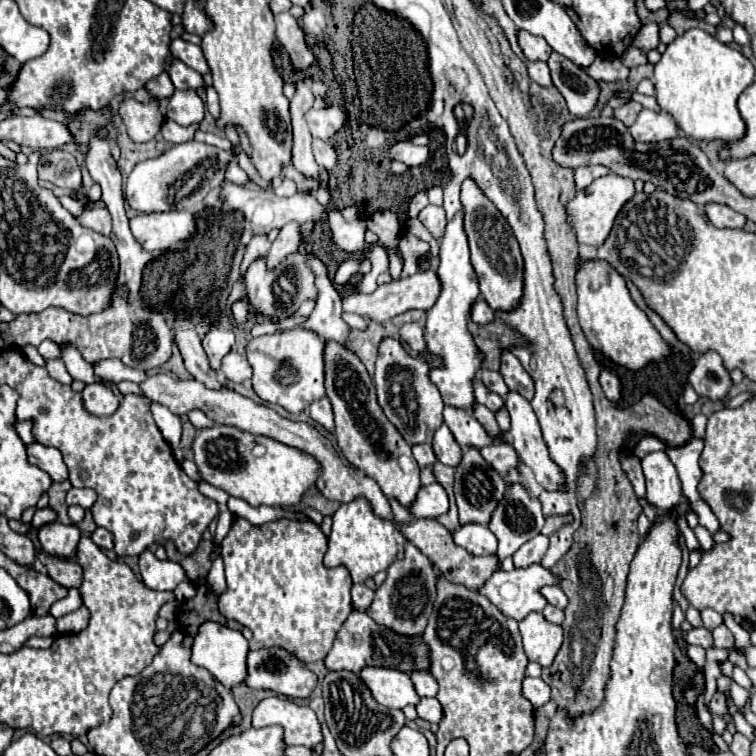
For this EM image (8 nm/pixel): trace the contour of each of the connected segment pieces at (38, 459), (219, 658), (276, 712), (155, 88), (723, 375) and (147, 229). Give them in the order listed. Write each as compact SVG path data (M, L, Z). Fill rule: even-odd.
M32 443L26 445L28 461L42 471L46 471L54 481L64 481L68 479L68 469L62 461L62 453L56 447L46 447L42 443Z
M204 621L198 627L198 633L194 635L194 641L192 641L192 663L208 669L226 689L232 689L234 685L244 681L244 677L246 677L246 655L248 655L246 637L236 629L230 629L226 625L214 623L214 621Z
M278 695L262 699L252 713L254 729L268 725L278 725L284 729L282 739L286 745L304 745L312 749L316 743L324 741L322 725L316 713L310 707L296 705L294 701Z
M164 71L162 75L158 75L156 79L150 79L150 83L146 83L146 91L154 99L160 101L160 99L166 99L174 93L174 85L172 85L168 73Z
M714 351L698 353L688 373L688 383L700 397L706 397L710 401L722 401L732 387L730 375L722 365L720 355Z
M188 211L148 213L132 217L130 229L142 249L158 251L176 247L184 239L190 239L196 231L196 219Z

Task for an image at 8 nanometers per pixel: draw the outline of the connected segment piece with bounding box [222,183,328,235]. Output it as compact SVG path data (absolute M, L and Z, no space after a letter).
M226 183L222 195L224 195L224 201L228 203L228 207L230 207L230 199L232 199L232 209L240 209L244 213L244 217L252 223L253 232L256 234L268 235L270 229L280 229L284 223L290 223L290 221L298 221L298 223L308 223L310 219L314 219L314 223L328 221L326 207L320 205L314 199L314 195L296 193L294 197L280 199L270 189L260 189L260 187L244 189L244 187L234 185L234 183Z

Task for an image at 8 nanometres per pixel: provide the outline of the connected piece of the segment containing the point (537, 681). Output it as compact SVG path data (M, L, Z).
M524 677L522 681L522 695L534 705L542 707L550 701L550 687L540 677Z

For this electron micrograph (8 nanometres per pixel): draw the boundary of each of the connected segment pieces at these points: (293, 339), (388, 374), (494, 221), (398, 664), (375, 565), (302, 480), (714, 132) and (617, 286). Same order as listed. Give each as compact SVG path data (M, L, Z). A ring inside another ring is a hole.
M290 329L276 335L250 339L246 357L254 369L252 387L256 395L272 405L280 405L290 413L304 411L312 401L324 397L324 341L312 331Z
M384 337L378 347L378 359L374 369L374 383L378 391L378 403L384 415L394 423L400 435L410 443L430 443L434 431L442 425L442 397L440 391L430 383L430 365L408 353L394 337Z
M466 179L462 185L462 205L464 205L464 229L470 243L472 267L478 277L480 295L494 311L514 311L522 303L522 283L524 283L524 263L518 241L500 215L500 211L480 193L472 179Z
M352 611L350 617L344 621L340 631L336 633L334 645L330 653L324 659L324 665L328 671L352 671L358 673L366 665L376 667L394 667L404 673L410 673L412 669L426 671L428 667L428 647L422 643L422 637L404 637L398 635L386 627L376 625L366 613Z
M366 499L342 503L332 519L334 523L332 523L332 533L328 537L328 551L324 557L324 565L326 567L344 565L350 571L354 583L364 583L378 571L386 571L390 563L402 559L406 537L390 521L374 517Z
M212 425L206 429L200 429L192 441L194 451L194 463L198 467L198 473L202 479L206 479L210 485L224 489L228 495L244 499L252 507L258 505L296 505L302 497L302 493L308 487L314 487L314 481L320 473L320 465L302 451L282 445L270 437L256 437L252 433L240 431L238 427L228 429L228 425ZM258 441L258 445L264 445L264 455L256 457L252 455L252 447Z
M688 29L678 35L654 65L658 105L674 115L680 129L694 139L736 141L744 135L744 121L736 109L736 99L752 83L752 77L754 67L740 51L702 29Z
M578 257L576 271L576 291L578 291L578 321L588 339L588 343L602 351L610 361L628 367L642 369L652 361L660 361L670 355L668 345L654 329L646 313L632 301L624 277L602 259L582 259Z

